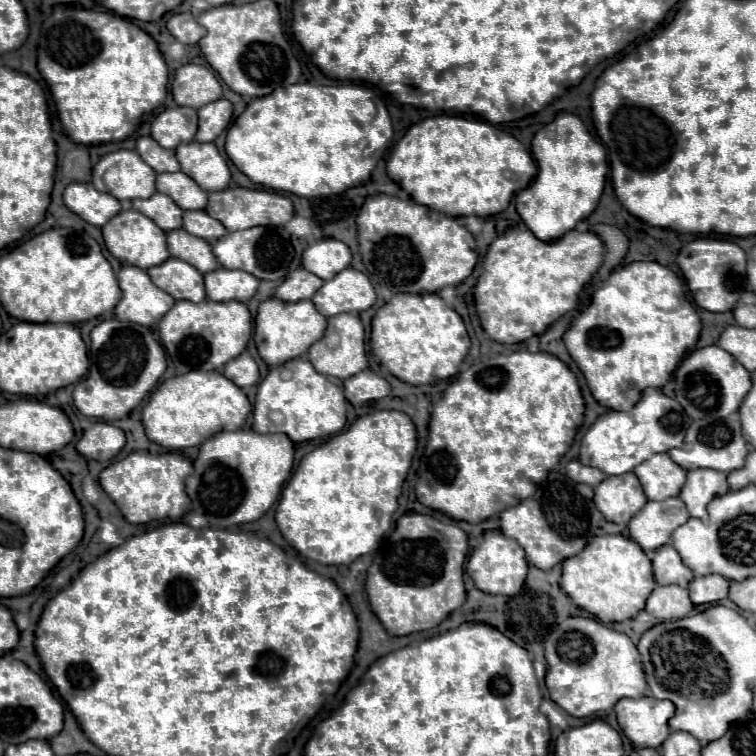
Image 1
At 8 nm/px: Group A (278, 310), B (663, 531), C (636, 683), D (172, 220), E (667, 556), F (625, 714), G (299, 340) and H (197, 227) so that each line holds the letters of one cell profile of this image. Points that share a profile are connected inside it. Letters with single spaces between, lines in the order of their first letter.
A G
B
C
D
E
F
H

